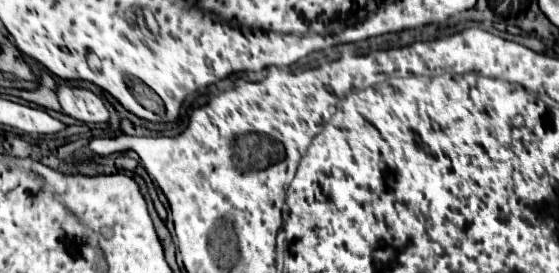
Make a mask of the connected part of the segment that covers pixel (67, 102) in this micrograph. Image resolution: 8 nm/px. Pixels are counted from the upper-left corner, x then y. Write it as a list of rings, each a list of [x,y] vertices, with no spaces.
[[[58,84],[56,96],[62,106],[62,112],[80,122],[88,124],[88,122],[108,122],[110,120],[104,98],[88,88]]]

